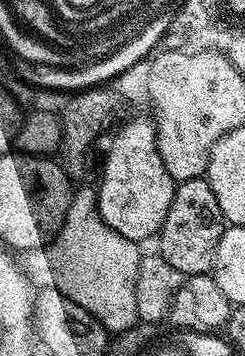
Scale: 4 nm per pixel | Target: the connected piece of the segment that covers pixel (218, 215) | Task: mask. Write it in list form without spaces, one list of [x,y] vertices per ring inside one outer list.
[[[203,177],[183,180],[174,189],[172,206],[168,206],[168,218],[164,218],[162,229],[158,231],[156,243],[161,256],[176,266],[183,277],[204,276],[213,269],[216,246],[220,246],[223,230],[228,227],[222,216],[220,202],[212,194],[212,186]]]

